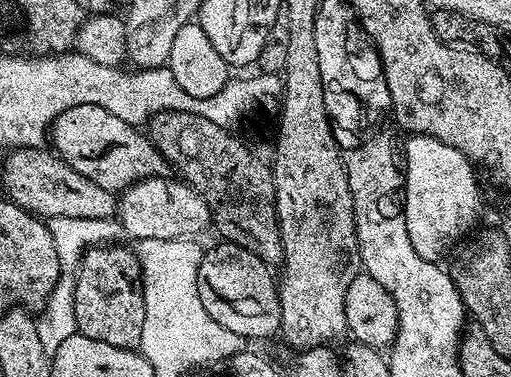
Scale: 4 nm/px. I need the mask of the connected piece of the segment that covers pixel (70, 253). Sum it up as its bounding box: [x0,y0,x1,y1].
[36,216,110,354]

